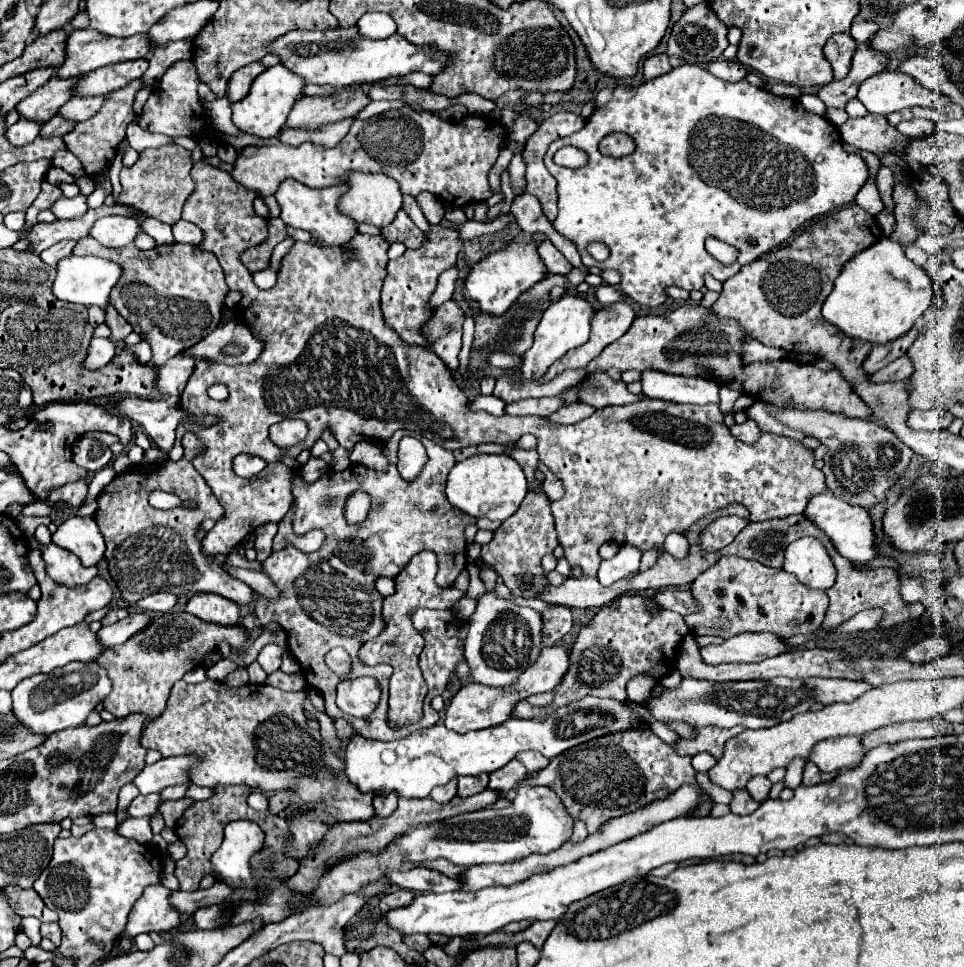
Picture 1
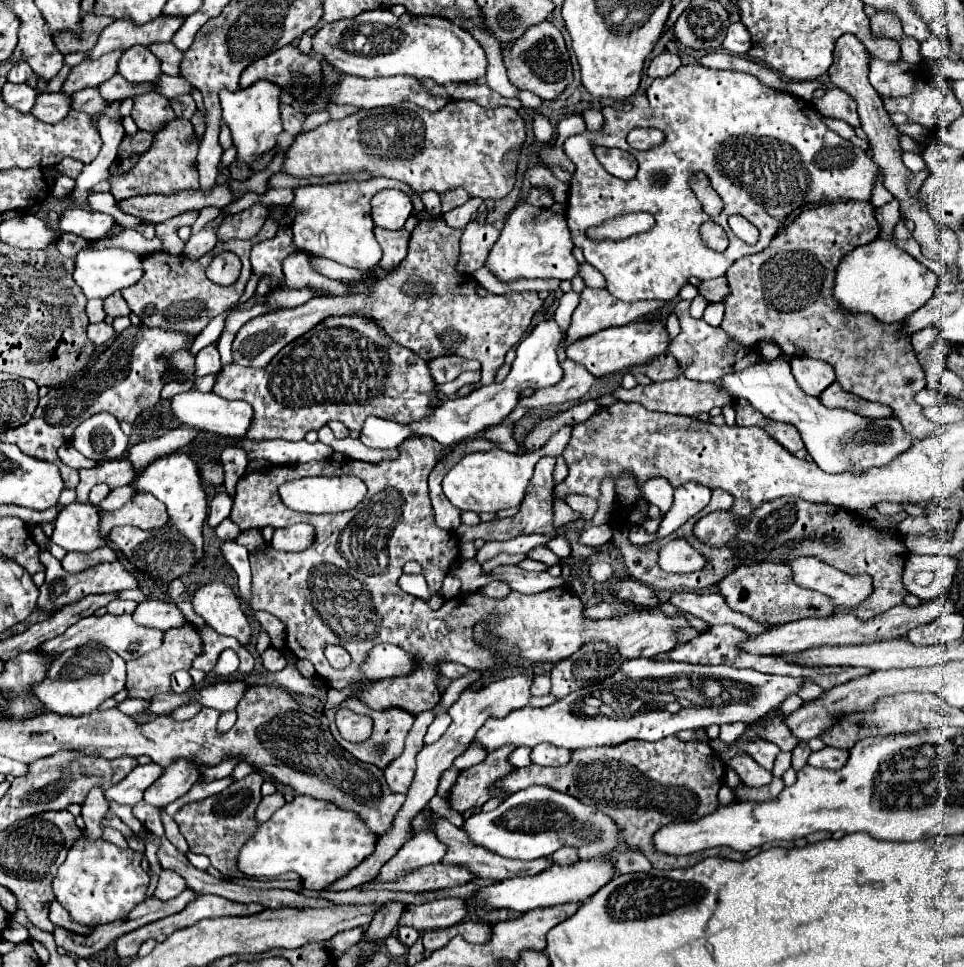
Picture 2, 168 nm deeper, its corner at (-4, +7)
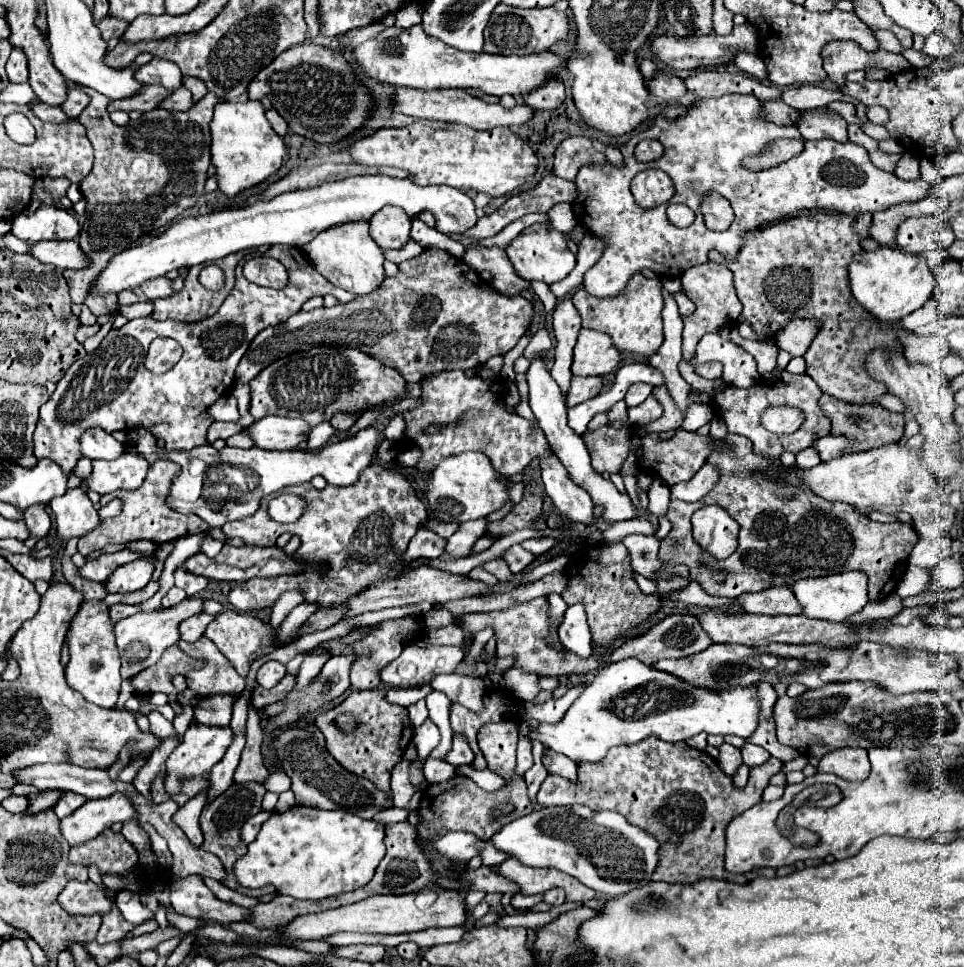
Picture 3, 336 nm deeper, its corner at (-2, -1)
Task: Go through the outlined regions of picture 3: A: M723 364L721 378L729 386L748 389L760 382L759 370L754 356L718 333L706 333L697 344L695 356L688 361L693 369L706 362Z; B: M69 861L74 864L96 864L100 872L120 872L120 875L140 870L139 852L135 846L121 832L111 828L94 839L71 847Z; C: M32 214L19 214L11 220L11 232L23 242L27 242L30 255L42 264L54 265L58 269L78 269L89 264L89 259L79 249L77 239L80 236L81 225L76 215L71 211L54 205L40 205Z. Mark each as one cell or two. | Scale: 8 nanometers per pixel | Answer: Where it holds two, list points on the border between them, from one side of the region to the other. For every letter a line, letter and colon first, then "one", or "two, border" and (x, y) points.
A: one
B: one
C: two, border (26, 241), (38, 241), (41, 239), (73, 239), (76, 241)

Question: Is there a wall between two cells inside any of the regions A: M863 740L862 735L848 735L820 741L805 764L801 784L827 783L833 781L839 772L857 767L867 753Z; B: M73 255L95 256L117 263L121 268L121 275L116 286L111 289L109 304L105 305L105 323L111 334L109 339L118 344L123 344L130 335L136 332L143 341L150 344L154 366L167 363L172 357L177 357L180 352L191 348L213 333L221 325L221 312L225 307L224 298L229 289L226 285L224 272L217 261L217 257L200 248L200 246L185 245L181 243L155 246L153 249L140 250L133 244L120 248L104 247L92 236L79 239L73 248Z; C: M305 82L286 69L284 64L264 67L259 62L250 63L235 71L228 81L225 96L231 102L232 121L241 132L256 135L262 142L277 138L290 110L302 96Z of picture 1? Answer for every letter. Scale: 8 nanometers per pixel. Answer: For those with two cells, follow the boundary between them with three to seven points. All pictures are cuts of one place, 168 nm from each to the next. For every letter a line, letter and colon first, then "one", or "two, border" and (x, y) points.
A: two, border (809, 760), (823, 772), (835, 771), (837, 773)
B: two, border (109, 304), (131, 325), (133, 331)
C: two, border (267, 68), (251, 83), (249, 90), (241, 99), (231, 103)

